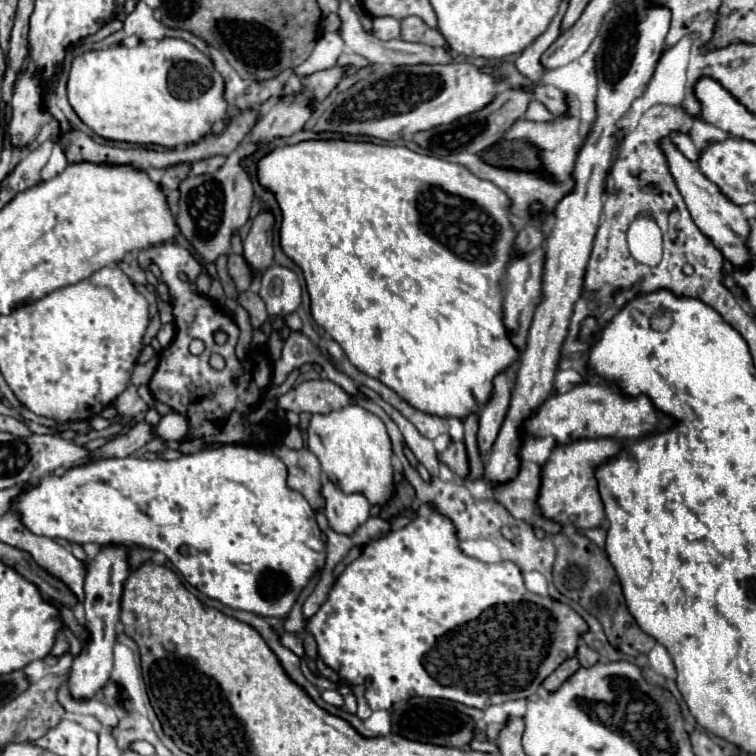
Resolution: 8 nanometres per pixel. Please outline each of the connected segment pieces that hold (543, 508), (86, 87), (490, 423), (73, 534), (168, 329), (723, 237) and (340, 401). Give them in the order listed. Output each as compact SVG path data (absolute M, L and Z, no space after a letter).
M579 439L565 447L555 447L541 471L541 493L537 501L541 515L561 525L575 525L577 529L599 527L605 519L605 509L599 497L595 469L615 457L619 449L623 445L613 439Z
M161 39L157 43L141 43L133 49L117 45L101 51L87 51L73 59L67 93L79 119L97 135L111 141L141 145L155 143L167 149L199 141L199 137L205 137L213 123L217 123L227 111L223 77L205 53L183 39Z
M501 373L495 377L493 383L493 395L489 399L489 403L485 407L481 407L479 411L479 433L477 433L477 441L479 441L479 453L489 453L497 433L501 429L501 423L505 419L505 413L509 409L509 399L511 399L511 379L507 377L507 373Z
M223 445L219 449L205 449L197 451L193 455L181 455L179 459L167 461L167 459L139 459L139 457L125 457L125 459L101 459L101 461L89 461L85 465L75 465L65 471L51 473L43 479L39 479L39 485L33 489L23 491L15 499L15 511L21 513L23 525L35 533L35 535L45 535L45 537L59 537L67 539L69 543L99 543L103 547L107 545L123 545L123 547L143 547L143 549L153 549L161 551L167 555L167 559L179 569L179 573L191 583L197 591L205 593L211 599L221 601L223 605L231 609L241 609L247 613L255 613L259 617L277 617L277 619L287 619L291 607L295 605L299 593L307 587L309 579L323 571L325 567L325 543L321 541L321 529L317 527L315 513L311 511L309 503L301 493L295 493L293 489L287 487L287 467L283 461L265 451L257 451L253 447L243 447L243 445Z
M173 323L163 324L163 326L164 328L162 327L162 329L157 334L157 339L160 342L162 348L167 348L171 343L171 338L172 338L172 341L175 338L176 327Z
M663 139L661 141L661 147L663 147L663 151L665 151L667 159L669 159L671 175L675 177L675 183L677 183L677 187L679 187L685 203L687 203L687 209L689 209L695 225L701 229L703 235L707 235L713 241L713 245L723 253L723 257L727 261L731 261L733 267L737 267L737 269L739 267L747 267L751 263L751 259L753 259L751 253L749 253L749 249L747 249L747 245L745 245L747 233L751 229L747 225L747 219L745 219L741 207L735 205L731 199L727 199L719 191L719 187L715 183L711 183L701 173L699 165L693 163L693 161L689 161L689 159L685 159L685 155L669 139Z
M329 379L303 381L289 393L279 397L279 407L285 411L307 411L307 413L331 413L353 403L353 397Z

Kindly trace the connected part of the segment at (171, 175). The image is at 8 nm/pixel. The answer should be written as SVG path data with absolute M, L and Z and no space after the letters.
M171 165L171 169L165 171L163 179L161 179L161 185L165 189L177 189L179 183L183 181L183 177L187 177L191 171L191 165Z

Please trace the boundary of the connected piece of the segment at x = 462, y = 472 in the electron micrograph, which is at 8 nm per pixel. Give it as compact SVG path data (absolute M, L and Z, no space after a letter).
M451 443L447 451L439 455L439 459L461 479L467 477L467 451L463 443Z

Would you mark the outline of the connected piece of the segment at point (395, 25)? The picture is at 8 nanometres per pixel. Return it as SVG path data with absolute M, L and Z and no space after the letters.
M373 17L373 35L381 41L399 37L399 21L393 17Z

